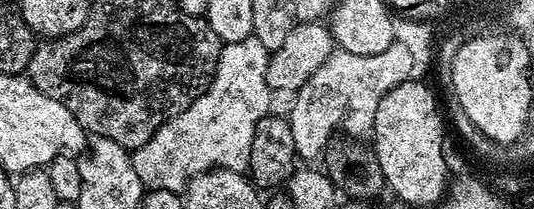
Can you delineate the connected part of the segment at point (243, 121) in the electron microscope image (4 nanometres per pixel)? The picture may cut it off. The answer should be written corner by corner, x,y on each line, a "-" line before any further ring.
253,37
239,39
239,43
231,43
230,45
222,44
217,70
207,92
199,99
195,99
195,103
191,103
191,107
187,107
187,111
175,115
170,121
164,121
155,131
155,135
151,135
151,139
147,139
147,143
143,143
143,147
132,150
131,154
136,174
139,175
139,179
142,181
146,190
162,189
163,191
171,191
172,193
181,193
185,186
189,184
189,180
192,177
197,177
200,173
205,173
209,169
230,169
236,173
245,173
248,170
249,160
251,159
251,139
255,139
255,127
259,123
259,119
270,116
271,113
271,109
269,109
271,90
267,83
266,71
263,68
269,64
270,52
271,50
267,47
257,44

